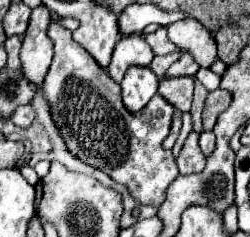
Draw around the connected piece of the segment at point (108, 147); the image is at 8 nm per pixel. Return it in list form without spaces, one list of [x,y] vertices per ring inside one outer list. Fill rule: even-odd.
[[[50,22],[48,36],[54,44],[54,60],[42,90],[54,110],[54,120],[68,150],[90,166],[102,168],[112,180],[128,186],[132,198],[140,204],[160,206],[170,182],[180,174],[172,150],[162,148],[170,132],[174,108],[156,94],[146,108],[130,114],[120,100],[120,86],[72,40],[70,30],[58,22]],[[100,144],[104,148],[100,148]]]

